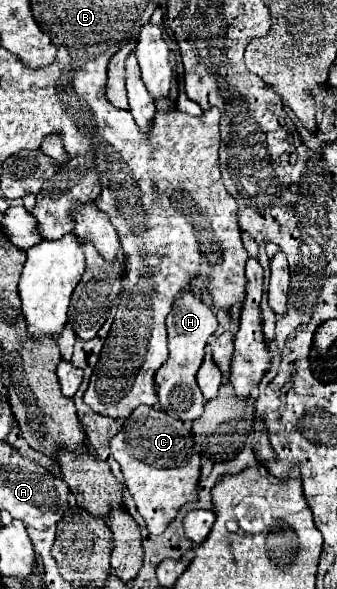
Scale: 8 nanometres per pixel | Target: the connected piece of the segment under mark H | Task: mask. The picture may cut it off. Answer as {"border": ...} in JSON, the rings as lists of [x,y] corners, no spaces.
{"border":[[[190,293],[178,297],[174,301],[170,315],[166,317],[166,329],[168,329],[168,361],[156,371],[156,395],[162,411],[166,411],[170,417],[176,417],[180,421],[194,421],[202,415],[204,409],[204,397],[196,385],[196,371],[200,369],[200,363],[206,355],[206,341],[216,331],[218,321],[212,311],[212,307],[204,305],[200,297],[194,297]]]}

